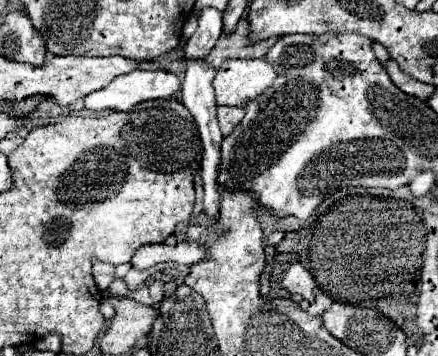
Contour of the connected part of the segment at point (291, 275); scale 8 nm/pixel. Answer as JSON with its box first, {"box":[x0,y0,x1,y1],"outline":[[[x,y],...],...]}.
{"box":[279,264,317,304],"outline":[[[291,264],[279,278],[281,286],[289,292],[289,294],[301,294],[309,304],[315,302],[317,296],[317,284],[313,280],[313,276],[301,266],[301,264]]]}

